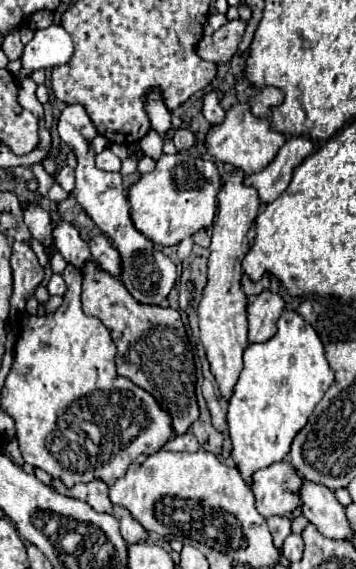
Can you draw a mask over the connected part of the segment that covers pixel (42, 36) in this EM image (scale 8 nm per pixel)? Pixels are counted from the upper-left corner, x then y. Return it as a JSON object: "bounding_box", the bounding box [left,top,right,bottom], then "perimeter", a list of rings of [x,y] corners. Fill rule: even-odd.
{"bounding_box":[21,25,73,77],"perimeter":[[[49,25],[47,29],[35,31],[35,37],[25,45],[25,51],[21,55],[21,63],[23,63],[21,75],[27,77],[35,69],[53,69],[57,65],[67,63],[71,59],[71,55],[73,55],[73,41],[71,41],[69,33],[61,25]]]}

